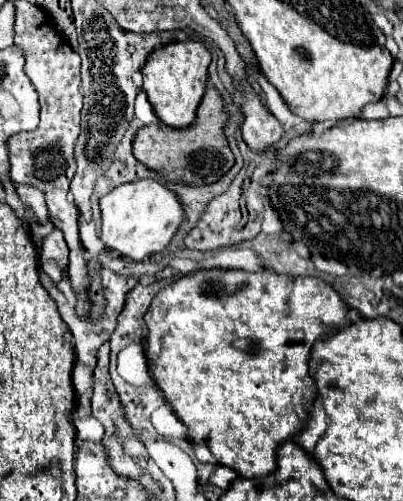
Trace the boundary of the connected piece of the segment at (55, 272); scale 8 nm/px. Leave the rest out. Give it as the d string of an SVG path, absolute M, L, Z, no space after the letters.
M54 228L48 236L42 240L40 250L40 266L42 270L58 284L62 274L68 268L68 246L64 242L64 236L58 228Z

